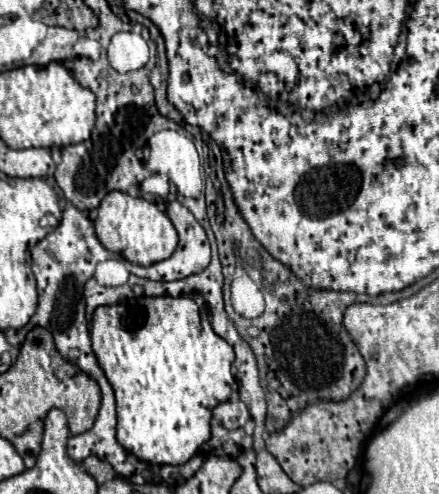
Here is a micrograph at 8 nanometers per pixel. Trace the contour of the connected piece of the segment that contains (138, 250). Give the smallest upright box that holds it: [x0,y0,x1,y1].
[94,191,178,267]

